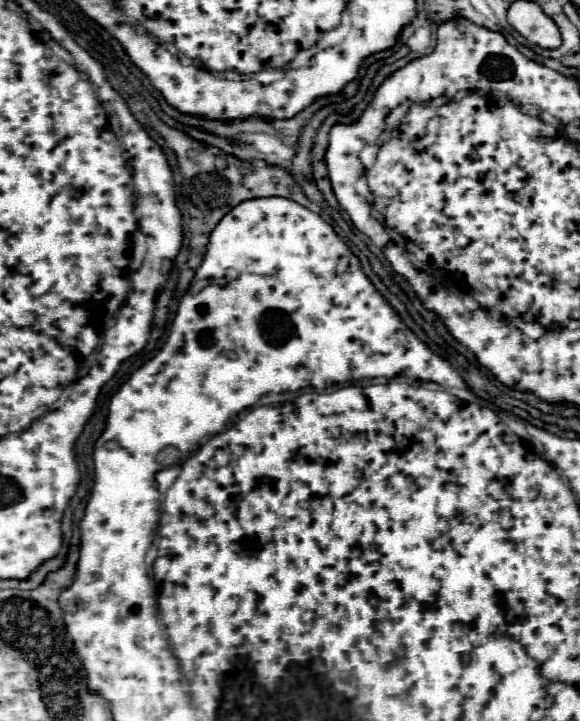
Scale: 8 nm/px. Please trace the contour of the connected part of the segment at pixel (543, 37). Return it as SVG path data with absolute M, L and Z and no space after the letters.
M533 1L511 3L507 11L507 21L533 45L539 45L543 49L557 49L561 45L557 25Z

